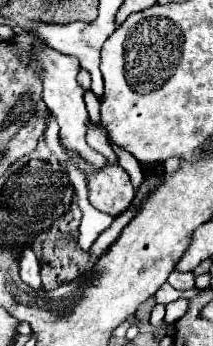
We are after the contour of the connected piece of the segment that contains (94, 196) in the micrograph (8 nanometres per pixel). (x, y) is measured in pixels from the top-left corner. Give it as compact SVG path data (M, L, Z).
M69 152L71 160L87 174L87 182L89 182L89 202L105 214L111 214L113 218L123 214L125 210L129 210L129 206L135 200L135 188L129 180L129 174L121 168L121 166L105 166L97 172L93 172L89 166L85 166L85 162L75 154Z

